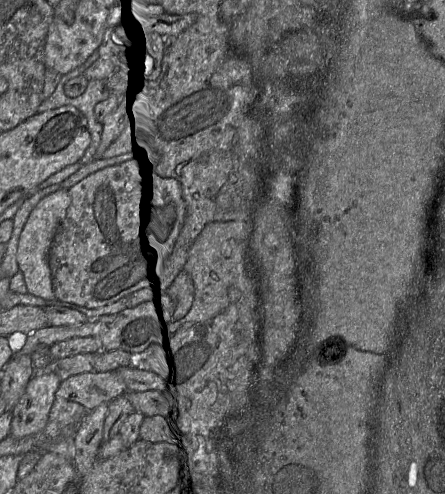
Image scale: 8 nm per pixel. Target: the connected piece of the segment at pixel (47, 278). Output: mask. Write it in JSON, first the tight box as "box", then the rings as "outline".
{"box":[16,189,71,301],"outline":[[[60,189],[46,195],[31,211],[18,242],[16,260],[23,274],[27,293],[47,301],[56,300],[48,262],[49,250],[54,235],[64,220],[70,204],[71,197],[67,190]]]}

